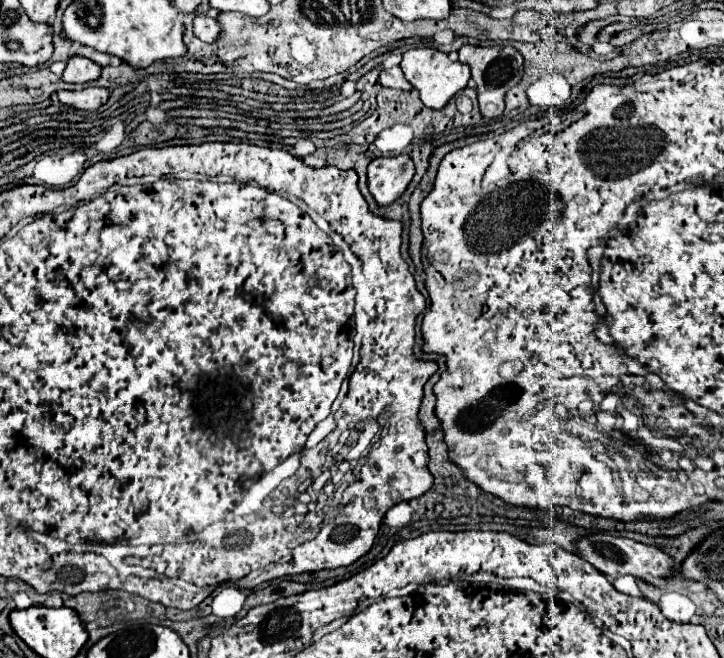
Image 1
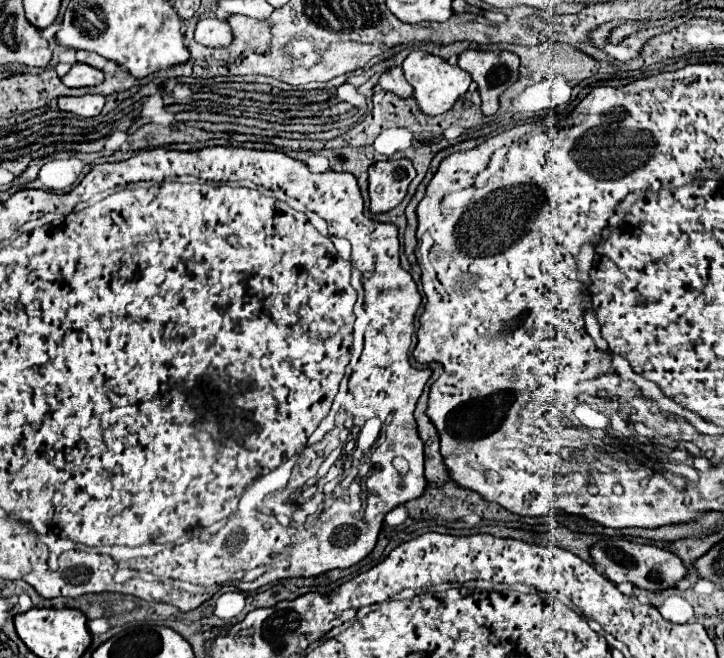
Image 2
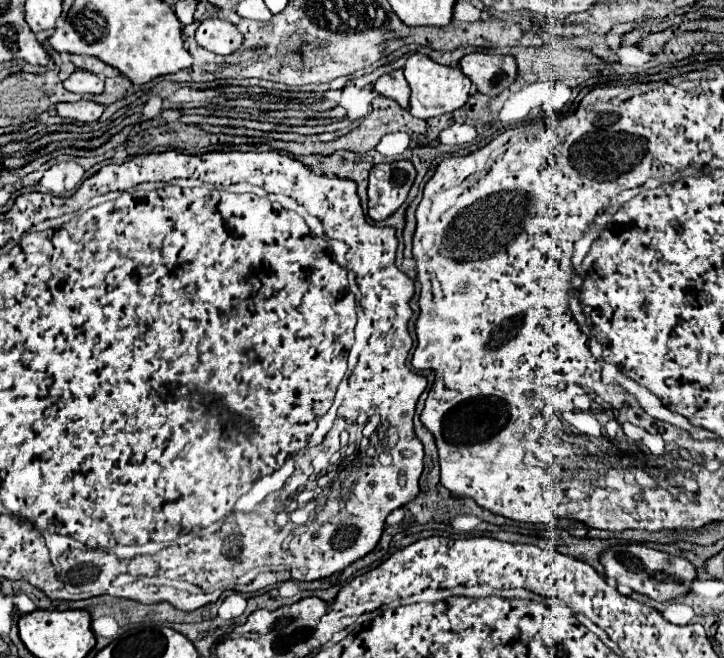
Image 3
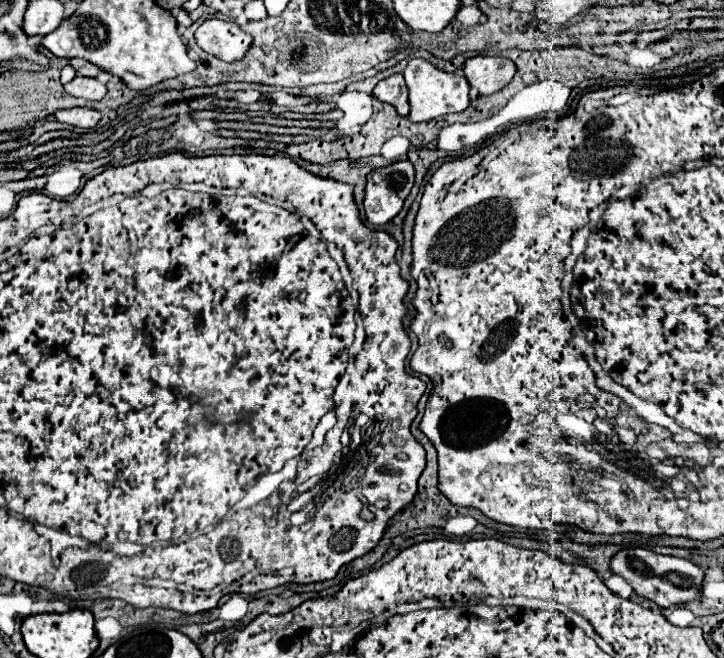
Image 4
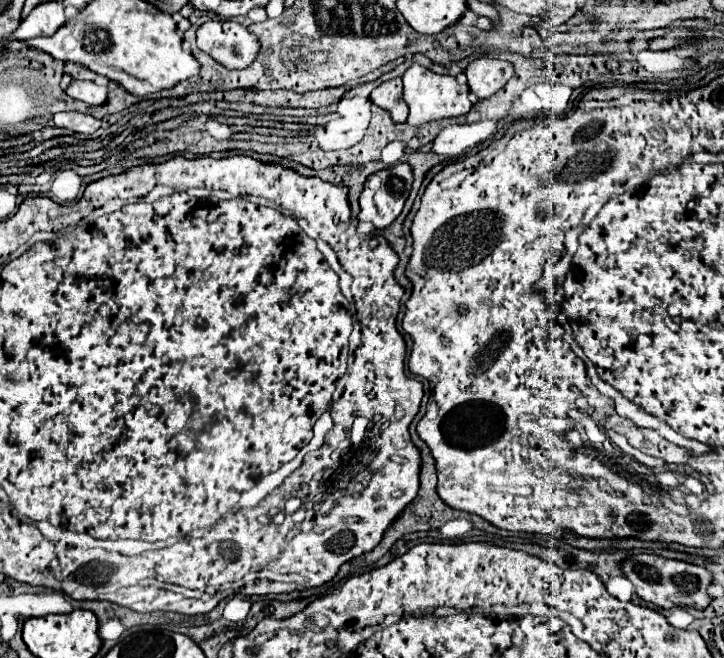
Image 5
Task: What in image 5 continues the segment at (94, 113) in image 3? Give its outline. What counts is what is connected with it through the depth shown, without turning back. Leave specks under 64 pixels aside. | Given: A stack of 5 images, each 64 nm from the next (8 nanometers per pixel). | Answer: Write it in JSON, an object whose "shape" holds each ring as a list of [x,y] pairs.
{"shape":[[[58,112],[58,114],[54,114],[52,120],[54,120],[54,126],[68,128],[70,132],[84,134],[88,138],[100,128],[100,120],[96,120],[94,116],[88,116],[88,114],[80,114],[80,112]]]}

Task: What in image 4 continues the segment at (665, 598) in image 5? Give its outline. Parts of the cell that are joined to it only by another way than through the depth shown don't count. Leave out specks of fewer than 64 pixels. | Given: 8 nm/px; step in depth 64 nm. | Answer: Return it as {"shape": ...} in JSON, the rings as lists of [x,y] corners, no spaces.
{"shape":[[[624,548],[620,550],[610,564],[612,572],[622,576],[638,596],[656,602],[660,608],[680,606],[686,602],[700,600],[700,590],[704,584],[704,570],[690,560],[674,558],[674,556],[660,556],[648,548]]]}

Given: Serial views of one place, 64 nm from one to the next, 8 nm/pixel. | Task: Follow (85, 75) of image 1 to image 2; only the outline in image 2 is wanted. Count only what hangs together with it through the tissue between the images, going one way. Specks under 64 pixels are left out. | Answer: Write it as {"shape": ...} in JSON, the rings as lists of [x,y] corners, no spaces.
{"shape":[[[74,64],[72,70],[62,78],[64,86],[68,88],[84,88],[84,86],[98,86],[102,84],[104,74],[88,64]]]}

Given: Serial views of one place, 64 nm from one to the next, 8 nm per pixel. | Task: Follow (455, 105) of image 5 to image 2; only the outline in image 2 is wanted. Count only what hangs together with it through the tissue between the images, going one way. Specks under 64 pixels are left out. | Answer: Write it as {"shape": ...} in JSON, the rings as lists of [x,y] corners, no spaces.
{"shape":[[[412,50],[408,54],[408,58],[404,60],[402,68],[404,68],[406,80],[414,88],[416,106],[420,106],[420,112],[424,112],[428,116],[438,116],[438,114],[448,112],[468,92],[468,86],[472,82],[470,74],[460,70],[456,64],[450,64],[450,62],[446,62],[438,56],[432,56],[428,52],[422,52],[422,50]]]}

